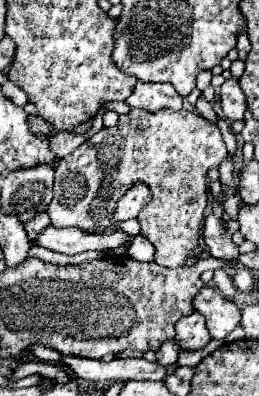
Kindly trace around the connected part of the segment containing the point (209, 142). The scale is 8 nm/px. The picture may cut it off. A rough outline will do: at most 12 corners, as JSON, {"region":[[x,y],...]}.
{"region":[[131,109],[55,167],[51,225],[101,233],[147,183],[141,235],[179,267],[205,219],[219,127]]}

